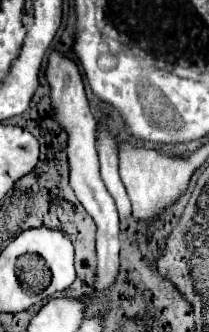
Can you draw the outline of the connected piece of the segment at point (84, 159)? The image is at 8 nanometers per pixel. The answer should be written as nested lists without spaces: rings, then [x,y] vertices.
[[[52,52],[46,66],[46,82],[50,86],[50,108],[52,108],[52,120],[58,122],[58,126],[68,134],[68,164],[70,164],[70,186],[84,206],[84,210],[94,218],[96,222],[96,250],[98,250],[98,280],[94,284],[96,290],[104,290],[116,282],[118,270],[120,270],[120,226],[118,226],[118,214],[116,204],[112,202],[112,196],[108,194],[102,178],[100,178],[100,166],[98,166],[98,152],[96,152],[96,120],[88,108],[88,100],[84,94],[82,76],[78,72],[78,66],[72,58],[62,56],[58,52]]]

